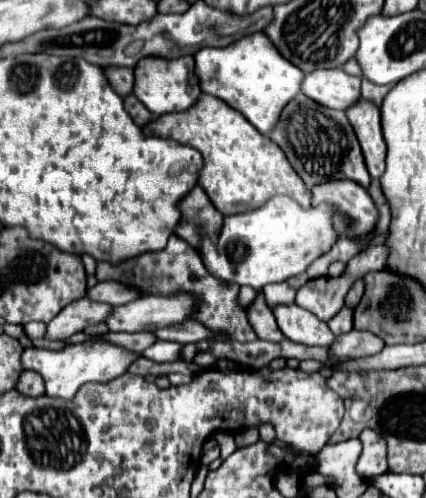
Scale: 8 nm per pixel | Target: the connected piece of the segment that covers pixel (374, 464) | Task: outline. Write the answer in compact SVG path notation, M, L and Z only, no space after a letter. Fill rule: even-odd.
M366 428L359 436L362 452L356 464L356 474L370 482L372 478L388 472L386 464L386 440L371 428Z

